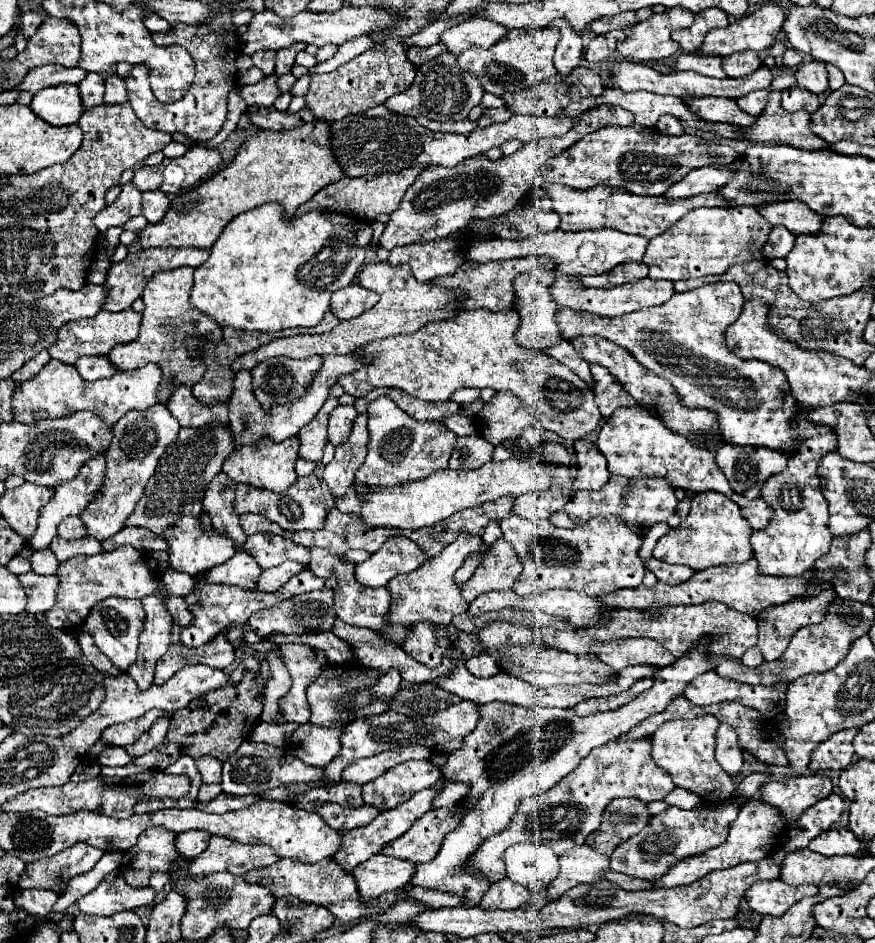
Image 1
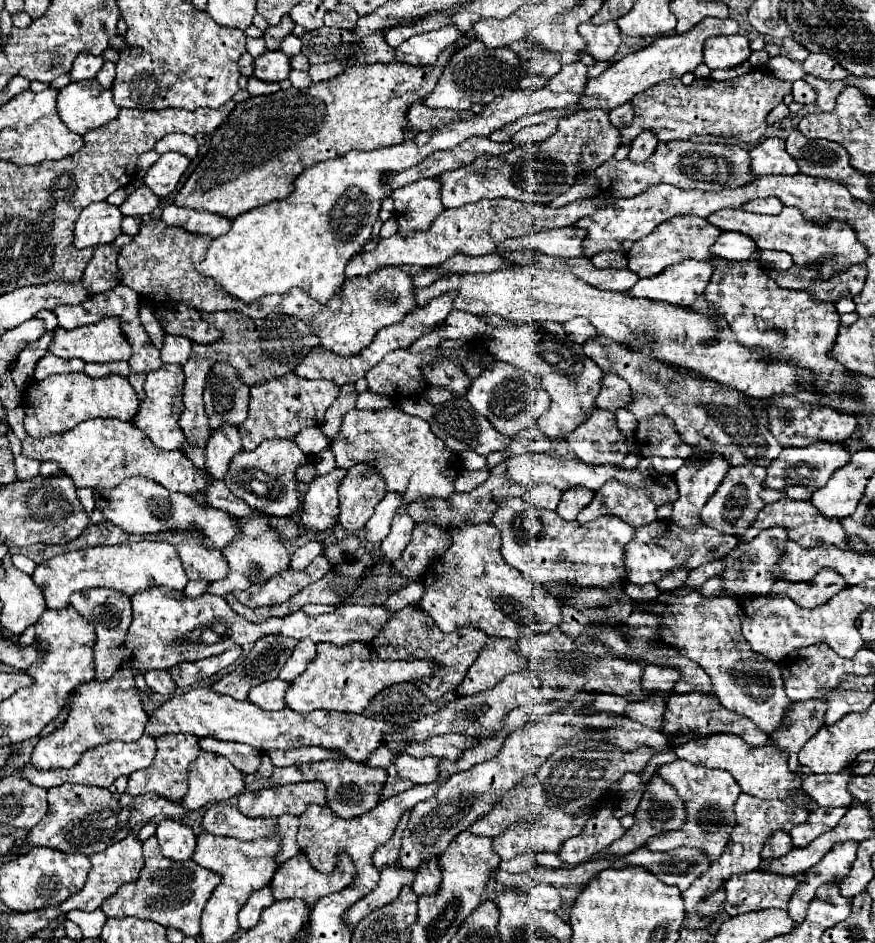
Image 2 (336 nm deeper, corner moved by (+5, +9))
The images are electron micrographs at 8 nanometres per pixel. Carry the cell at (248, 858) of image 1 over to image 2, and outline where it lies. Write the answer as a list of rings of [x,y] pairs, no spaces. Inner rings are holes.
[[[212,804],[204,818],[202,818],[202,828],[214,836],[232,836],[238,840],[254,840],[254,838],[268,838],[268,836],[280,836],[282,838],[282,850],[276,856],[278,862],[286,862],[294,854],[298,854],[298,844],[296,844],[296,832],[298,832],[298,816],[292,814],[282,814],[278,818],[248,818],[242,812],[238,812],[236,806],[226,806],[226,804]]]

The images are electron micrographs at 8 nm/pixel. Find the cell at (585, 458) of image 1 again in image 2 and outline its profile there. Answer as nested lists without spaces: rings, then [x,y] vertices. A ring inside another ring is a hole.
[[[586,488],[566,490],[566,492],[562,494],[562,500],[560,500],[558,508],[556,508],[556,514],[558,514],[560,518],[572,522],[572,520],[576,520],[578,512],[592,502],[592,498],[594,498],[594,494],[592,494],[590,490],[586,490]]]

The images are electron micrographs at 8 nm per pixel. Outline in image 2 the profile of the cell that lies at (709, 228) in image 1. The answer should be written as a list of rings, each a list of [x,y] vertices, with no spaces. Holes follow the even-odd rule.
[[[676,216],[672,220],[662,222],[662,226],[658,226],[652,234],[648,234],[646,238],[634,242],[632,250],[628,252],[628,268],[632,272],[636,272],[640,278],[650,278],[660,274],[664,268],[694,258],[694,260],[712,260],[710,254],[710,246],[716,242],[716,238],[722,234],[722,230],[718,230],[716,226],[708,224],[706,218],[698,218],[698,216]]]

